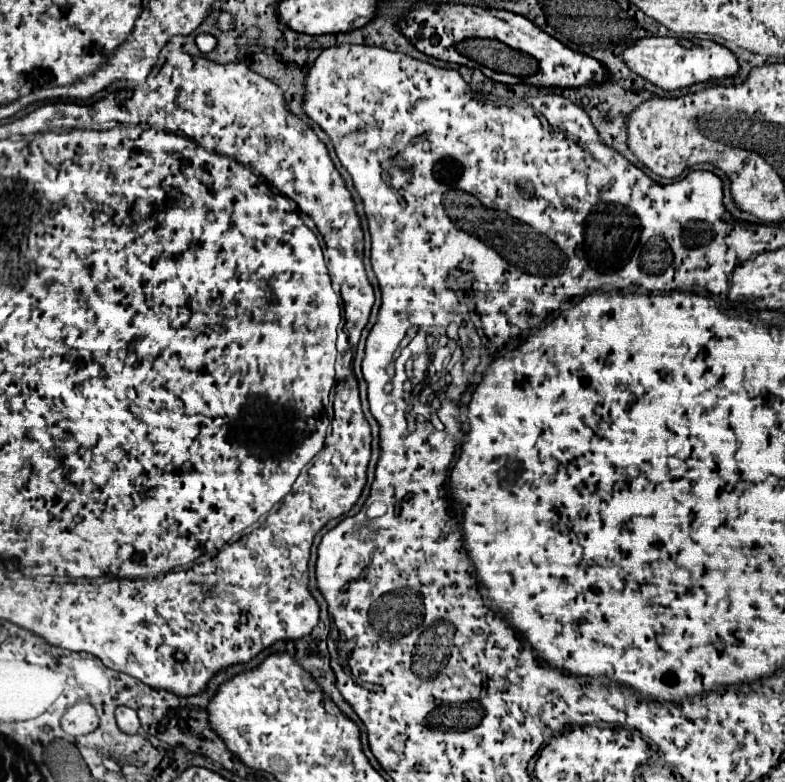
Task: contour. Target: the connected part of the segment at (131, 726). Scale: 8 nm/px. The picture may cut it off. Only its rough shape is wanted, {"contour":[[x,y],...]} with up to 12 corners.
{"contour":[[128,706],[116,708],[116,722],[126,734],[140,730],[138,714]]}

